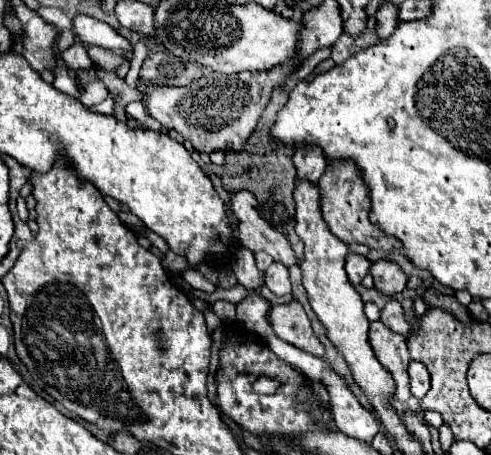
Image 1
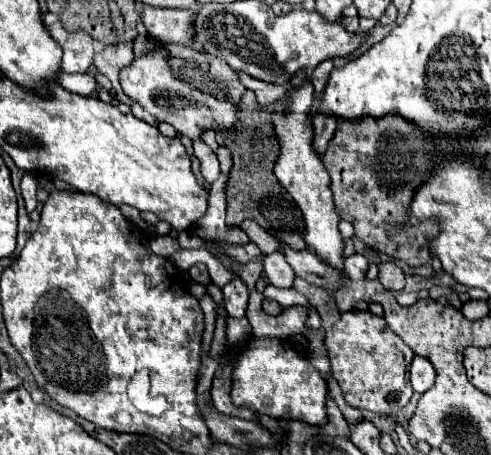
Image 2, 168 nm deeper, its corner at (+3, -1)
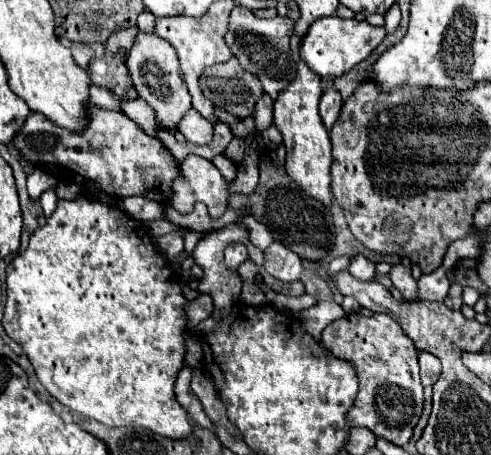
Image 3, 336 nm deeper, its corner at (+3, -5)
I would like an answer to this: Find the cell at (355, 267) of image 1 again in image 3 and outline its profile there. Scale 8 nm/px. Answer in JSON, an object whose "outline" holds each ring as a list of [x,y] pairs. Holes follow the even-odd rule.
{"outline":[[[355,256],[355,258],[351,260],[351,264],[349,264],[347,270],[349,270],[349,274],[351,274],[353,278],[363,280],[363,282],[375,278],[375,264],[373,264],[369,258],[365,258],[365,256]]]}

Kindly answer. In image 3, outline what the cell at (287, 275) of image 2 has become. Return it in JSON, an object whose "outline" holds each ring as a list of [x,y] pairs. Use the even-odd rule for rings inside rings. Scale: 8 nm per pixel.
{"outline":[[[273,242],[265,250],[265,270],[281,282],[295,282],[303,272],[301,258],[289,248],[279,246],[279,242]]]}

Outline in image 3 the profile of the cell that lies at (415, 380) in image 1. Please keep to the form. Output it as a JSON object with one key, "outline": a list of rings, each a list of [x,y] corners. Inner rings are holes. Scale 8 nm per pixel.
{"outline":[[[419,352],[419,366],[421,366],[421,384],[425,388],[433,386],[441,374],[441,362],[433,354]]]}

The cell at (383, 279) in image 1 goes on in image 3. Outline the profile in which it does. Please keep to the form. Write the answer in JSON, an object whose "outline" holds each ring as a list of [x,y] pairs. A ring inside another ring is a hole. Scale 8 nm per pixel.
{"outline":[[[395,264],[389,272],[389,278],[393,282],[393,286],[407,298],[407,300],[415,300],[415,292],[417,292],[417,282],[411,278],[411,268],[403,266],[403,264]]]}

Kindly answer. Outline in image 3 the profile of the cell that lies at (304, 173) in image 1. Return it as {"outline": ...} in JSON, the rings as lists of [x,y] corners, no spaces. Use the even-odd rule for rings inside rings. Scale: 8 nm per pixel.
{"outline":[[[329,86],[329,88],[323,92],[321,104],[319,104],[319,114],[321,114],[321,120],[323,120],[323,124],[325,124],[327,130],[331,130],[333,124],[337,122],[339,112],[341,112],[341,106],[343,106],[341,94],[339,94],[333,86]]]}

